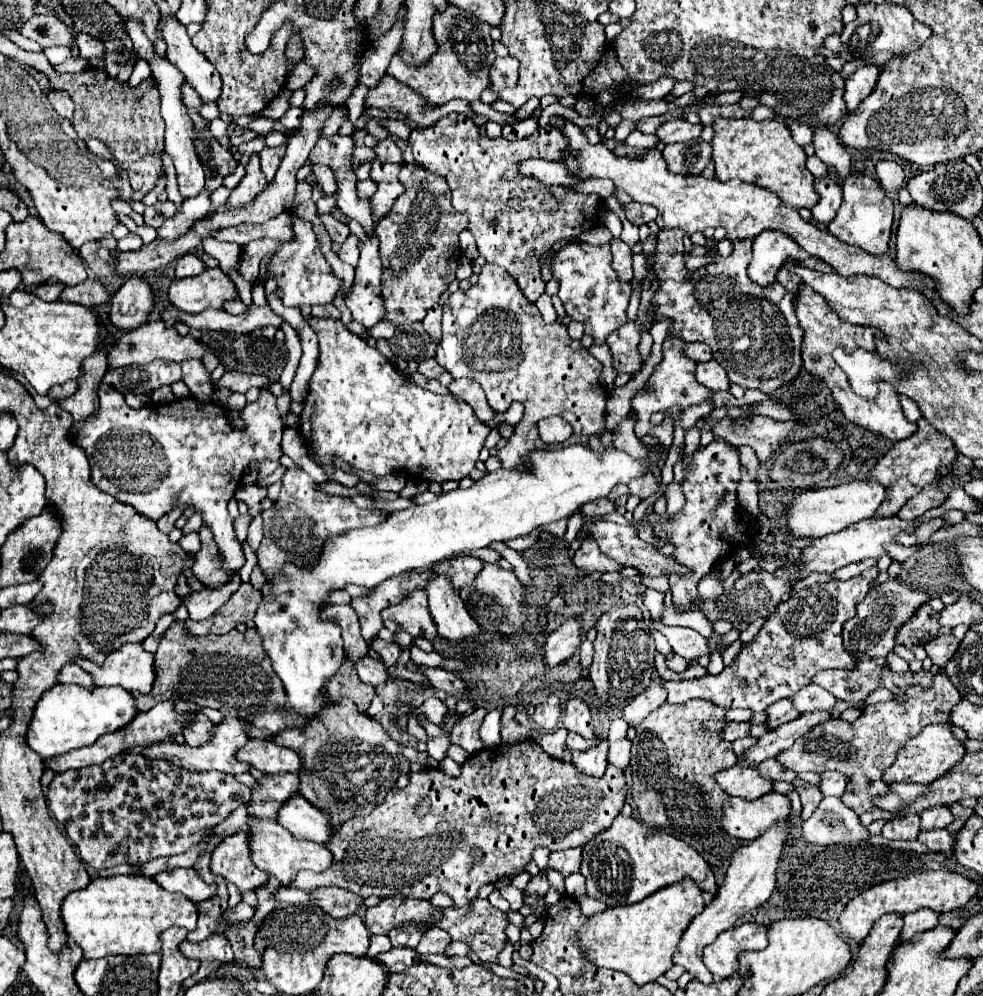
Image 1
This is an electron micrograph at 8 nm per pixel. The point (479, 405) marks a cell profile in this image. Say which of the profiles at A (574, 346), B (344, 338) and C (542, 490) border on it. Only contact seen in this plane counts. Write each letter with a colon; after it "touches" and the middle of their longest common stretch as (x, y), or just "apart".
A: touches (482, 391)
B: touches (467, 404)
C: apart

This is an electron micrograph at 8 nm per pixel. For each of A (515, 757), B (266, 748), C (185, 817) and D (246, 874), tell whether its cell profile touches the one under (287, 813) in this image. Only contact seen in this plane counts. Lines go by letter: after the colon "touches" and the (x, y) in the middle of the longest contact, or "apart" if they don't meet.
A: touches (330, 836)
B: apart
C: apart
D: apart

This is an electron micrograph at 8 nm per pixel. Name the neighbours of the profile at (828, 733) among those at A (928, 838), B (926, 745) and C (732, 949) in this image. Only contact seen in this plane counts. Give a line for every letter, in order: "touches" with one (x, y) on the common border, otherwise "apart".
A: apart
B: touches (903, 745)
C: apart

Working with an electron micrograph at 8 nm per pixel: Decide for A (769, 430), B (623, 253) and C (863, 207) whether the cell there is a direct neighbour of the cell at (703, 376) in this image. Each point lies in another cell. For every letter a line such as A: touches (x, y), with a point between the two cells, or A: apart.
A: apart
B: apart
C: apart

